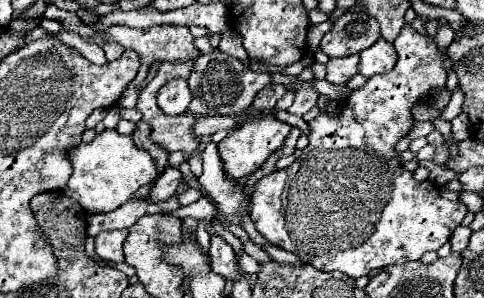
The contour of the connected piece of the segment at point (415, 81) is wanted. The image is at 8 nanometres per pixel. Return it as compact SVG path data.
M412 26L402 28L398 40L398 62L382 76L372 76L368 84L354 90L342 104L340 116L328 116L322 112L308 122L312 134L310 144L302 150L302 156L288 170L276 170L262 178L252 192L250 216L256 230L274 246L296 254L302 262L316 266L318 270L338 270L350 278L368 276L374 268L390 264L404 264L420 260L428 250L438 250L448 242L452 230L460 226L466 206L462 202L450 202L440 196L438 186L427 179L416 182L412 172L402 168L394 144L406 136L412 126L410 108L424 96L432 96L446 86L446 70L442 66L442 54L430 36L416 32Z

